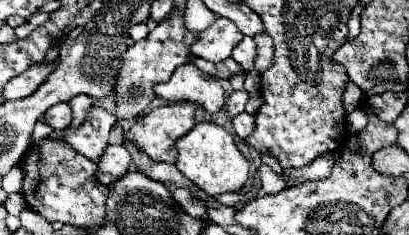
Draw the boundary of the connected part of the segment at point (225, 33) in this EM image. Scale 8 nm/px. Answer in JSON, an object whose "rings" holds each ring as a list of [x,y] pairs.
{"rings":[[[220,17],[216,23],[200,33],[200,41],[192,45],[192,55],[208,59],[212,63],[220,63],[230,57],[232,49],[242,41],[242,37],[244,35],[232,21]]]}

